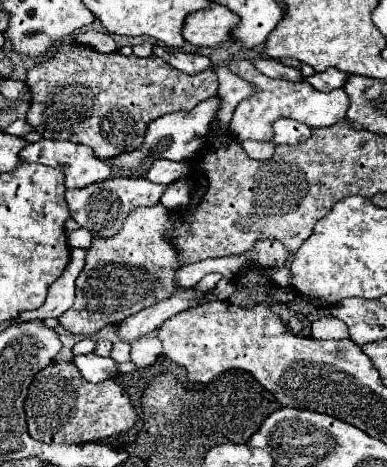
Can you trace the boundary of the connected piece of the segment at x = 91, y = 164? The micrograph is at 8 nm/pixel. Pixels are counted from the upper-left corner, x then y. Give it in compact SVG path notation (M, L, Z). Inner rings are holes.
M38 140L26 144L18 156L24 162L38 162L60 170L66 188L84 188L112 174L110 166L92 154L92 148L68 140Z

